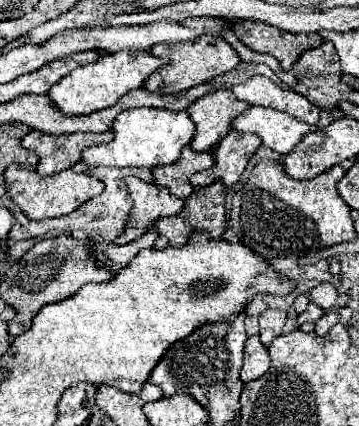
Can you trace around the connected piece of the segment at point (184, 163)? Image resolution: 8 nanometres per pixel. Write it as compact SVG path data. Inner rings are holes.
M184 147L176 163L154 167L152 175L154 175L154 181L162 187L168 187L174 197L186 199L194 191L194 187L190 185L190 177L198 171L212 167L212 163L214 163L214 157L210 151L198 153L198 151L192 151L190 147Z

